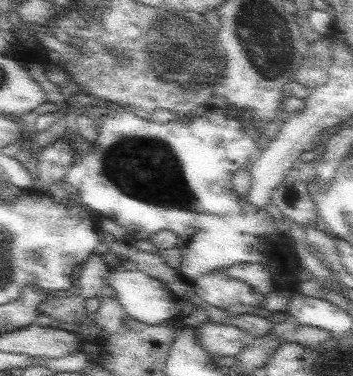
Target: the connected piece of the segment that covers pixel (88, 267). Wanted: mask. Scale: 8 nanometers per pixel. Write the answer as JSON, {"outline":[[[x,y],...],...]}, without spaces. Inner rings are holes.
{"outline":[[[91,255],[80,266],[76,274],[77,292],[83,299],[99,297],[105,287],[109,286],[108,277],[110,269],[100,255]]]}

